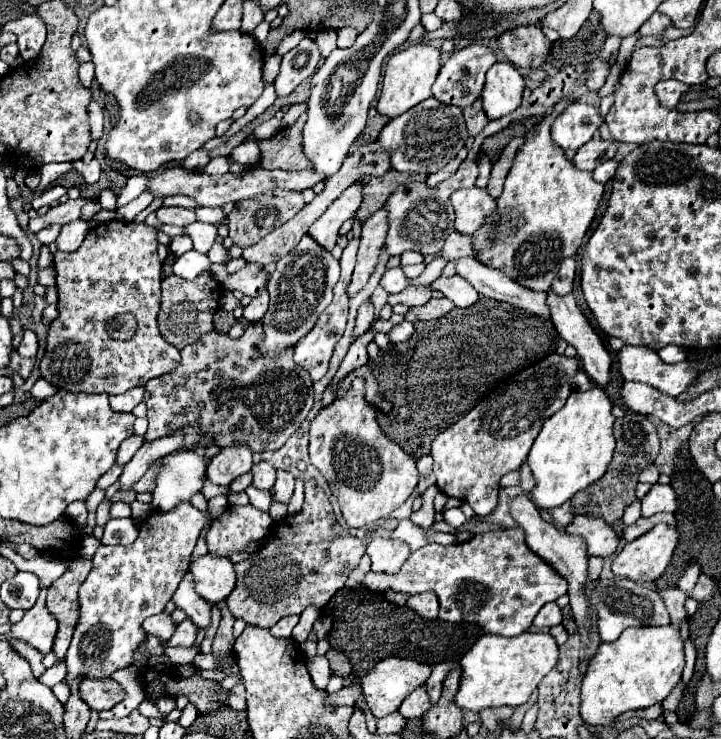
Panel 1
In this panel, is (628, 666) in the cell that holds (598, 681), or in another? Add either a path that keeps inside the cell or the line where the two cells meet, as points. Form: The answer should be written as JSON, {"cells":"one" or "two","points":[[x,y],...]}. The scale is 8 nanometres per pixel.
{"cells":"one","points":[[612,668]]}

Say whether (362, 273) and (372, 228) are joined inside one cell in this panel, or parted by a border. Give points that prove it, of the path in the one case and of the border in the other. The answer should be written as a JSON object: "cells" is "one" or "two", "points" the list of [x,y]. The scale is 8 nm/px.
{"cells":"one","points":[[369,255]]}

